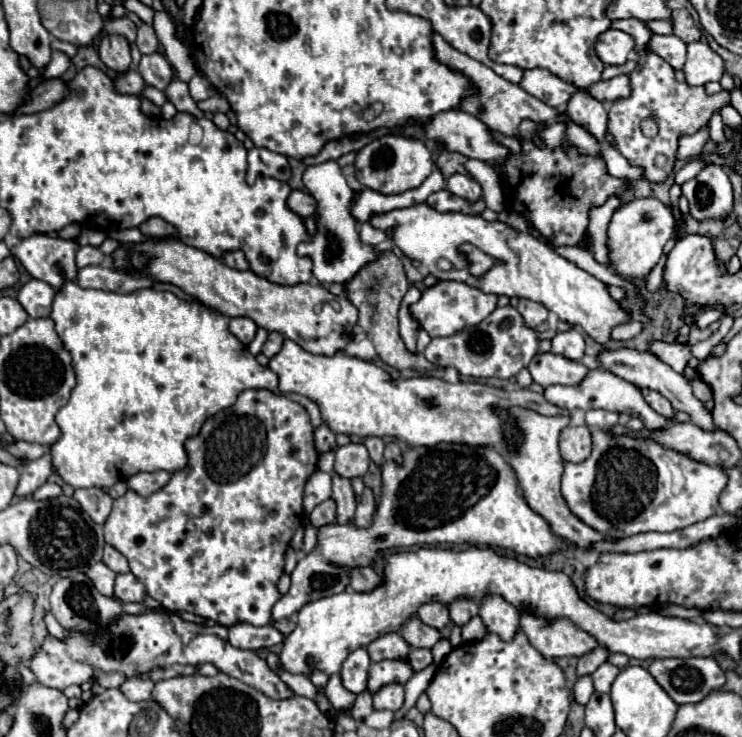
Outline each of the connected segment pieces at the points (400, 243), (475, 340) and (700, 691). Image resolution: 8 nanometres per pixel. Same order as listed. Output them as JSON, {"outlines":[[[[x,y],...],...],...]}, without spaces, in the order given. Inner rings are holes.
{"outlines":[[[[416,204],[404,210],[392,210],[388,214],[374,216],[370,220],[376,228],[394,228],[392,242],[408,256],[418,260],[428,268],[430,274],[436,278],[446,280],[462,280],[470,286],[476,286],[484,292],[504,294],[508,298],[528,298],[534,302],[544,304],[552,310],[562,322],[570,326],[580,326],[594,342],[608,344],[610,330],[620,324],[628,324],[632,320],[630,312],[610,296],[608,286],[594,278],[592,274],[584,272],[570,260],[556,254],[546,242],[534,238],[530,232],[516,230],[504,222],[486,222],[480,216],[468,216],[462,212],[436,212],[426,204]],[[470,242],[482,252],[490,254],[492,258],[502,260],[504,264],[490,268],[482,280],[476,280],[468,272],[468,264],[462,254],[458,254],[458,246]],[[446,258],[452,262],[452,270],[444,272],[438,268],[438,260]]],[[[496,308],[484,322],[474,328],[466,328],[448,338],[432,338],[424,356],[438,368],[454,366],[462,376],[472,378],[514,378],[536,356],[538,338],[536,332],[526,328],[516,308]]],[[[670,658],[670,660],[652,660],[648,672],[662,686],[662,690],[678,704],[702,702],[712,690],[722,690],[726,684],[726,676],[720,666],[712,658]]]]}

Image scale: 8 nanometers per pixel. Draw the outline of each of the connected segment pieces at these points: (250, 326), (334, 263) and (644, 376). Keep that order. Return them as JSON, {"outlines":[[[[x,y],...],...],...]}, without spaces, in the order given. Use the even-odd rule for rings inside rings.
{"outlines":[[[[232,318],[230,320],[230,332],[244,344],[248,346],[256,334],[256,324],[250,318]]],[[[334,160],[324,164],[308,166],[304,172],[304,186],[308,188],[310,196],[316,200],[316,232],[298,246],[300,256],[308,256],[314,262],[312,274],[320,284],[346,284],[350,282],[372,258],[378,258],[378,246],[364,244],[360,240],[358,222],[352,216],[352,206],[356,192],[348,186],[346,178],[340,172],[340,166]]],[[[622,348],[622,350],[614,350],[614,352],[612,350],[604,350],[598,356],[598,360],[602,362],[604,370],[610,370],[618,378],[628,380],[628,382],[632,382],[638,388],[650,388],[650,390],[660,392],[664,398],[670,400],[670,404],[674,406],[674,410],[684,410],[690,416],[690,422],[696,424],[696,426],[700,426],[702,430],[716,430],[716,426],[712,424],[712,414],[692,394],[690,382],[682,374],[674,372],[668,364],[664,364],[662,360],[658,360],[654,354],[650,354],[650,352],[638,352],[638,350],[630,350],[630,348]]]]}

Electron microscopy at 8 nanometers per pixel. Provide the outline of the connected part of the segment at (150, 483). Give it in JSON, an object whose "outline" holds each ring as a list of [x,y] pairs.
{"outline":[[[164,470],[152,472],[152,474],[142,472],[142,474],[134,474],[132,478],[128,478],[128,488],[140,496],[148,496],[148,494],[154,494],[156,490],[162,490],[168,484],[168,478],[170,474]]]}

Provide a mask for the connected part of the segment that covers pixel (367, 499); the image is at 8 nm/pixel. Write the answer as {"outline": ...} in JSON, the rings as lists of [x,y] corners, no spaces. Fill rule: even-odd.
{"outline":[[[364,488],[364,494],[360,496],[360,504],[356,508],[356,516],[354,516],[354,524],[360,528],[368,528],[372,516],[374,516],[374,494],[370,488]]]}

